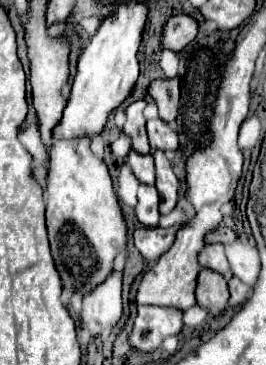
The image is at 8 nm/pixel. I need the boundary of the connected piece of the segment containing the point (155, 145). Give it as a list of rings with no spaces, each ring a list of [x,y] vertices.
[[[150,119],[146,123],[146,129],[148,129],[152,149],[162,149],[162,151],[176,151],[178,149],[178,135],[162,119]]]

